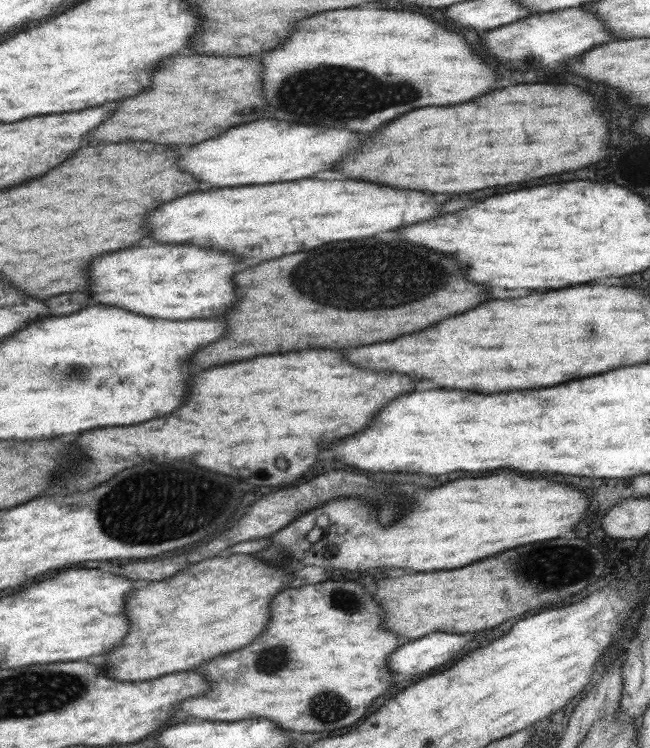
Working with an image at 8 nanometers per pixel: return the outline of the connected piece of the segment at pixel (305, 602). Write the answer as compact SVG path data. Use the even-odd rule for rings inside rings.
M321 582L321 584L307 584L301 588L289 588L287 592L281 592L275 598L275 604L271 604L271 624L267 624L267 632L263 632L263 636L259 636L259 640L255 640L255 644L249 644L247 648L241 648L239 652L231 652L227 656L215 658L215 660L207 660L201 663L205 664L205 668L201 668L201 672L207 672L207 680L211 680L211 692L207 692L207 696L199 696L199 698L191 698L187 700L187 704L183 704L181 710L187 710L191 716L195 718L203 718L203 720L217 720L217 722L231 722L231 720L247 720L247 718L267 718L267 720L275 720L275 724L279 724L279 728L287 728L287 730L299 730L299 732L331 732L343 726L351 726L355 720L361 718L361 710L367 710L371 706L371 702L375 700L375 696L383 694L389 686L391 686L391 670L387 668L387 656L391 654L391 650L395 650L399 646L397 636L383 630L381 626L381 616L383 612L381 606L377 606L371 598L371 594L367 594L363 590L361 584L357 582Z

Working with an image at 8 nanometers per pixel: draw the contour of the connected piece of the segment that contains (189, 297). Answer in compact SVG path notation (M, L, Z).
M151 244L151 246L137 246L137 248L127 248L119 252L111 252L111 256L99 256L99 260L95 260L95 264L91 264L91 296L93 296L93 304L115 305L131 311L139 312L143 316L163 316L167 320L189 320L189 318L211 318L211 316L221 316L225 310L229 310L235 304L235 286L231 282L233 274L235 274L235 266L237 266L237 258L219 252L219 250L209 250L209 248L199 247L189 244Z

